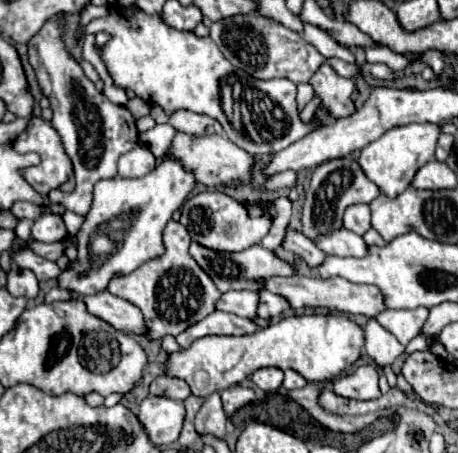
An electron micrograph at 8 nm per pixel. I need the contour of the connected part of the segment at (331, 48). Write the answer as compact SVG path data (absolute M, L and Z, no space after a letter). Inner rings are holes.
M306 25L306 27L304 27L304 39L306 39L310 45L314 45L314 47L316 47L322 55L326 55L326 57L338 57L338 59L344 59L344 61L348 61L348 63L354 63L354 53L352 53L352 51L340 47L328 33L320 31L320 29L314 27L314 25Z

